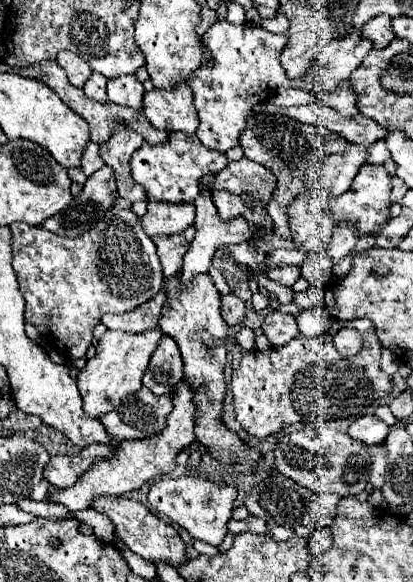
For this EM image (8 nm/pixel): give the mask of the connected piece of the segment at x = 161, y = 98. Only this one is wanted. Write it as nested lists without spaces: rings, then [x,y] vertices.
[[[179,85],[175,89],[153,89],[143,97],[143,113],[155,125],[155,129],[163,131],[197,131],[197,111],[191,101],[191,87]]]

